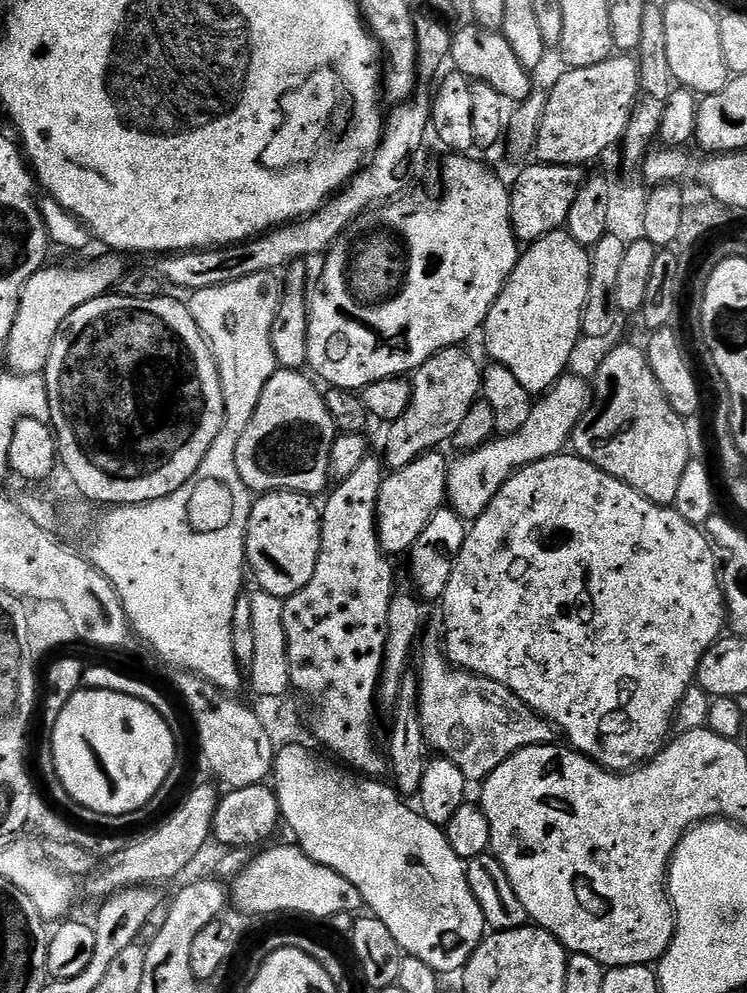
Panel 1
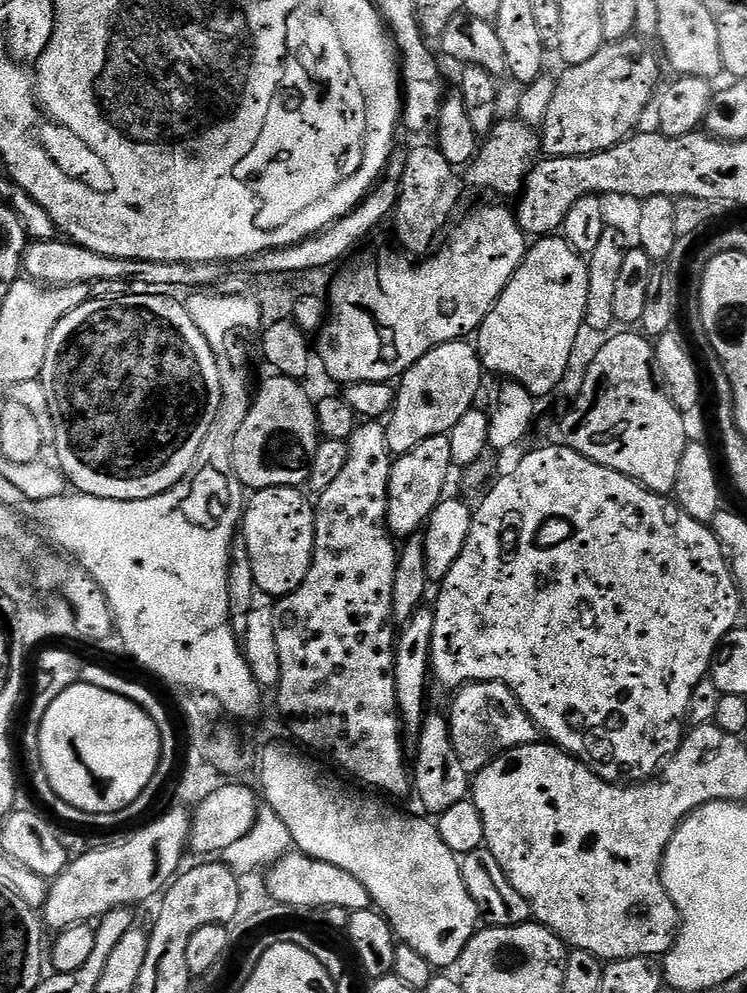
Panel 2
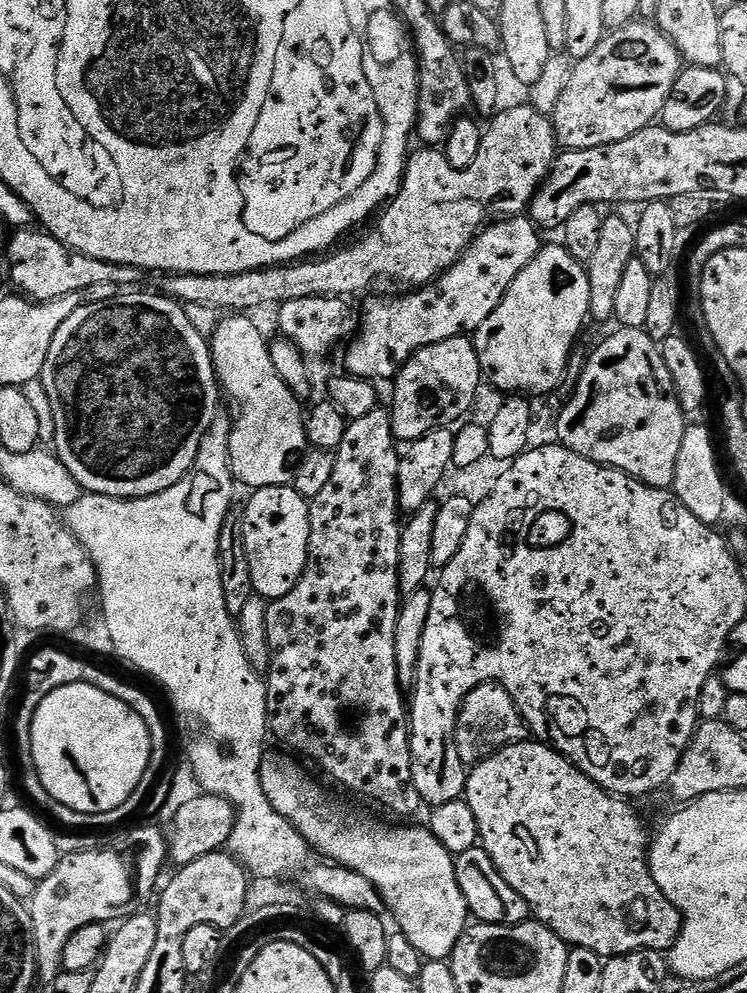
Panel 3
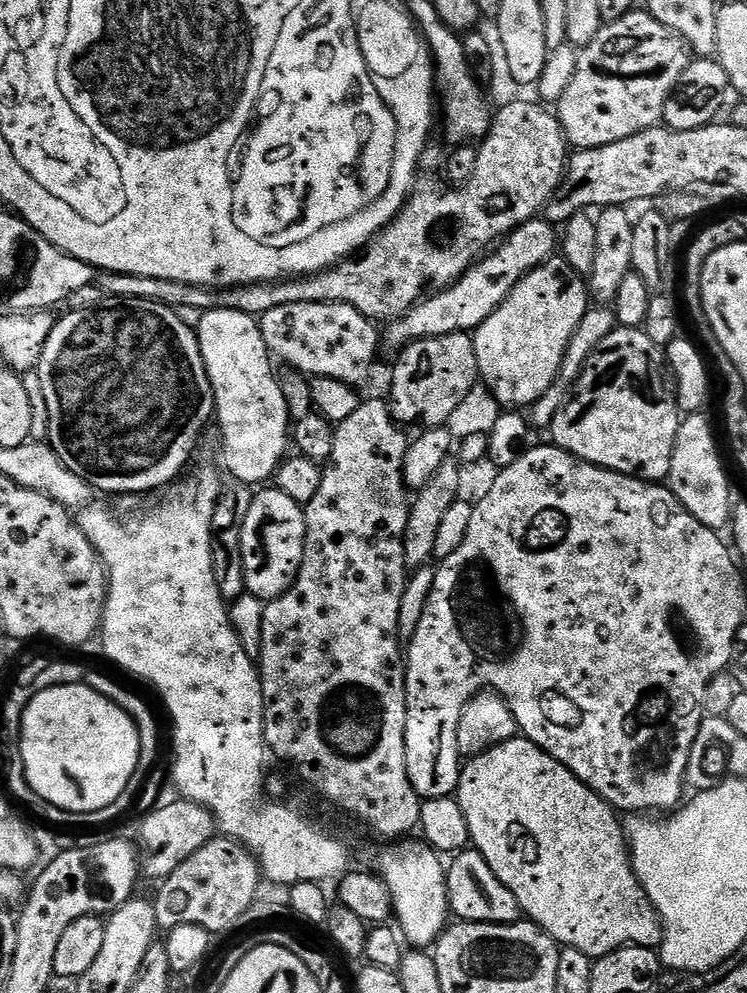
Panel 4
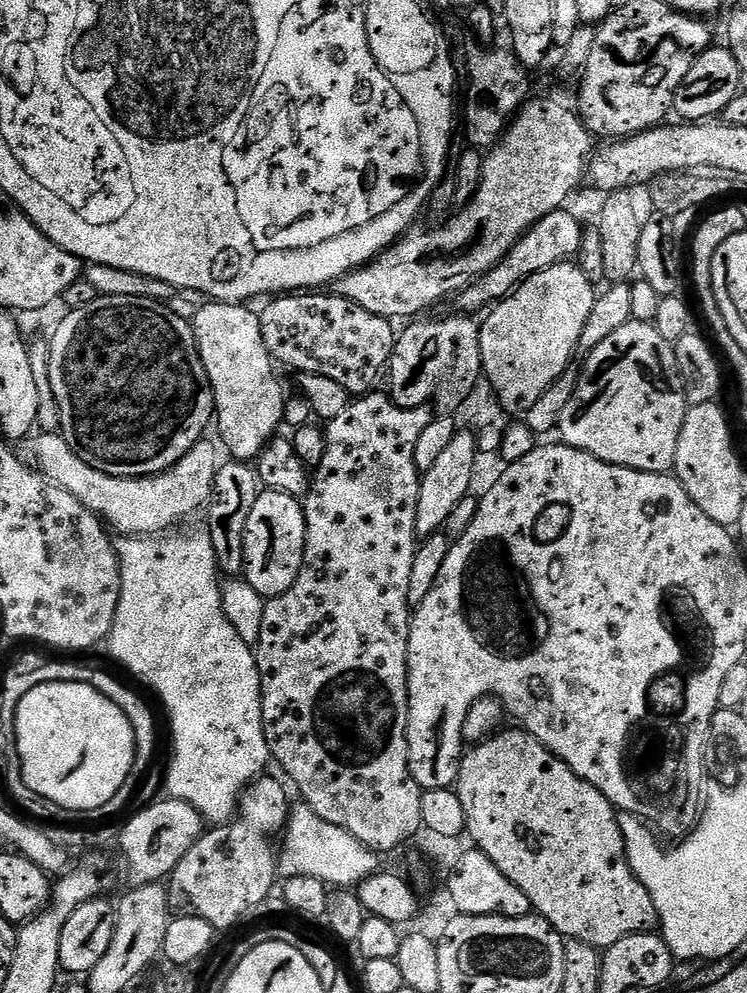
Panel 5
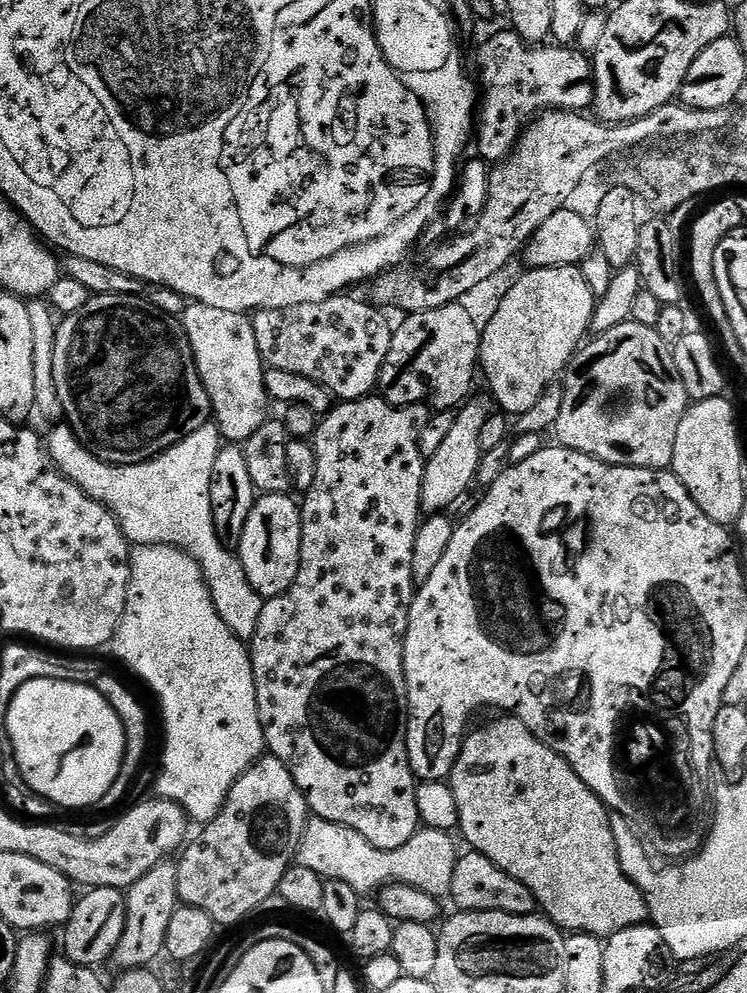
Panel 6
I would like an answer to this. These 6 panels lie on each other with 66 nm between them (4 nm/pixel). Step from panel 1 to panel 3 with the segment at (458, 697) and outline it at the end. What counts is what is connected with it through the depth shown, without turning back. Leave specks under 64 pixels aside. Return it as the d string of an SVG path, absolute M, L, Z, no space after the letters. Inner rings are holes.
M483 684L472 691L460 708L456 723L456 745L462 762L475 766L481 760L490 758L499 748L507 744L523 744L529 739L528 723L516 709L514 698L500 684Z

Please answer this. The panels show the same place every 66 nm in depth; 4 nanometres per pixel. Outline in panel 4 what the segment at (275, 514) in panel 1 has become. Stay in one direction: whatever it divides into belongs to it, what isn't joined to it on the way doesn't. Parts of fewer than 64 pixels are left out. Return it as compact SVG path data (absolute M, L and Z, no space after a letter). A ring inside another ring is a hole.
M268 487L260 490L265 490L265 492L257 491L253 495L250 511L246 513L246 523L242 526L242 566L246 574L246 589L251 595L265 602L286 594L286 590L292 588L292 583L296 581L300 573L306 542L306 518L302 505L294 502L290 494L282 494L280 488Z

